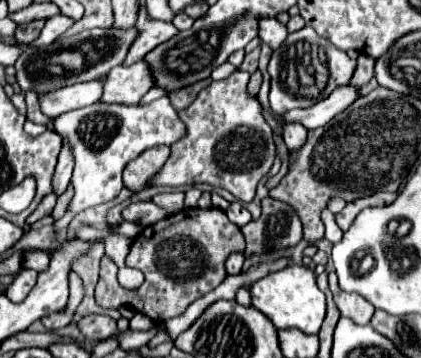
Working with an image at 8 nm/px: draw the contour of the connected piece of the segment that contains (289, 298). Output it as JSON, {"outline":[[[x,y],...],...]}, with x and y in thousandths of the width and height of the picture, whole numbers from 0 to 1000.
{"outline":[[[686,737],[663,760],[634,765],[629,777],[610,782],[596,804],[596,855],[625,872],[653,916],[705,916],[724,933],[753,933],[762,899],[772,888],[772,821],[758,810],[748,788],[748,760],[739,749]]]}

